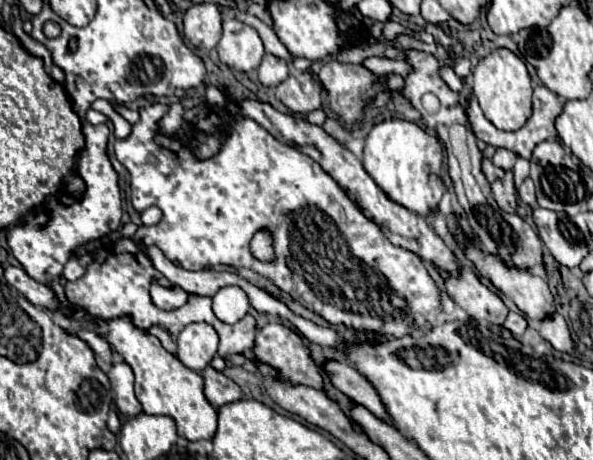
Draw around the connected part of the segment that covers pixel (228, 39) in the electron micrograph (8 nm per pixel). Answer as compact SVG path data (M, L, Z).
M235 18L223 20L223 36L217 44L217 50L221 62L239 72L249 72L257 68L265 54L257 30Z

